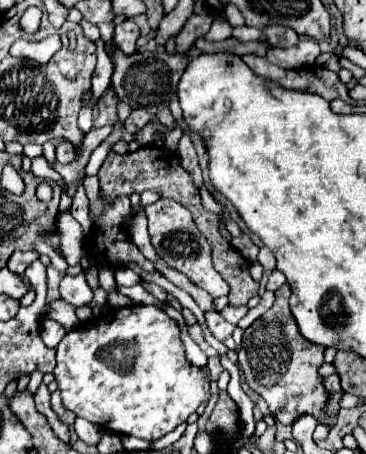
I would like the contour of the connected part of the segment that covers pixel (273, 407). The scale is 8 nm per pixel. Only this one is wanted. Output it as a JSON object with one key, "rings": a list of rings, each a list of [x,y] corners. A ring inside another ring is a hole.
{"rings":[[[284,283],[276,291],[274,305],[244,331],[242,347],[238,351],[238,365],[244,371],[250,389],[254,389],[268,403],[270,413],[282,425],[292,425],[298,417],[310,413],[318,423],[334,427],[336,417],[326,415],[330,395],[318,375],[318,367],[324,363],[324,347],[306,341],[298,333],[296,321],[288,309],[288,297],[290,287]]]}

